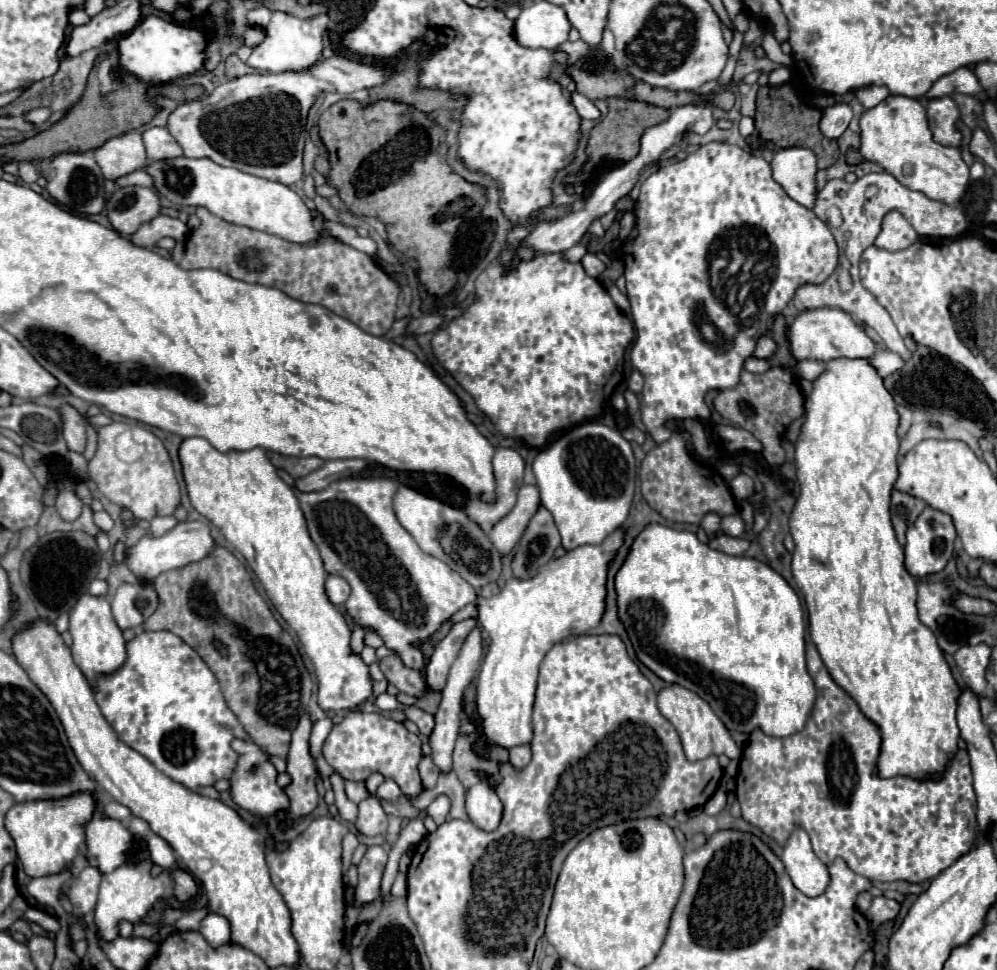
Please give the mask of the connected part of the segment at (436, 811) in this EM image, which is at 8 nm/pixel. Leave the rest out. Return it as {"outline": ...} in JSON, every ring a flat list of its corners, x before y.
{"outline":[[438,796,430,806,428,806,428,816,434,818,436,824,442,824,446,820,446,814,450,810,450,800,446,796]]}

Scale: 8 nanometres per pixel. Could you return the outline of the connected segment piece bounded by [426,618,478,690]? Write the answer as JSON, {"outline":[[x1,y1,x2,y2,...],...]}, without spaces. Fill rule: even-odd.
{"outline":[[468,618,462,622,456,622,450,632,436,644,434,654,430,656,430,662,426,666,426,680,428,686,432,690,442,690,448,678,448,670,452,666,452,662,456,660,466,636,472,632,472,628,476,626,476,618]]}

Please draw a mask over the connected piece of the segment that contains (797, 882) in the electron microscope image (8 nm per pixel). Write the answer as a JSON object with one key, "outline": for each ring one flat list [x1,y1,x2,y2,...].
{"outline":[[796,828,784,842,782,862,794,886,806,896,818,896,830,882,826,866,814,854,810,838,804,828]]}

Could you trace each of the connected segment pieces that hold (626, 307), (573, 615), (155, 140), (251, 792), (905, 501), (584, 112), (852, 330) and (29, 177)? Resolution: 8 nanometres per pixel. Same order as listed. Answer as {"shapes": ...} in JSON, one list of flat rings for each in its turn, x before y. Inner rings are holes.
{"shapes":[[[613,283,608,289,611,298,614,300,615,304,622,310,623,313,628,314,630,311,630,303,626,295,622,294,620,290]],[[614,530,602,544,586,544,574,550,568,550,560,558,548,560,536,576,532,578,516,578,512,576,506,586,492,598,478,596,478,622,488,632,492,644,488,654,482,662,478,674,478,714,482,718,482,730,490,744,500,744,504,748,512,748,518,744,526,744,532,740,532,706,534,706,534,692,538,680,538,668,546,652,558,644,560,640,584,634,590,628,596,628,602,620,606,610,606,576,612,558,616,556,618,548,624,544,624,530]],[[152,126,142,132,142,140,144,140,146,156,152,160,168,160,182,156,178,142,172,138,172,134,168,134,166,128]],[[234,738,232,742,234,750,238,752,238,764,230,776,230,796,234,800,234,804,242,810,248,810,250,814,258,816,262,822,266,822,268,818,276,816,278,812,288,812,290,808,290,800,286,796,286,792,276,784,276,776,278,770,274,768,274,764,270,762,270,754,264,752,258,744,254,744,252,740,240,740]],[[900,490,892,492,892,524,896,530,896,536,900,540,900,544,904,544,904,532,908,530,908,526,912,526,912,522,916,522,920,510,924,510,926,502,920,498,914,498,910,494,904,494]],[[574,92,574,94,572,94,572,104,576,106,576,110,578,110,578,114,580,114,582,118,586,118,586,120,598,120,598,118,600,118,600,110,592,104,592,100,584,98,582,94]],[[814,308,800,312,792,324,788,324,786,338,790,342,790,352,796,360,822,360,828,362,832,358,872,358,876,352,874,340,862,330,862,326,840,308]],[[20,162,20,164,18,164,18,174,20,174,20,178,22,178,26,184,38,180,38,170,34,168,32,162]]]}

